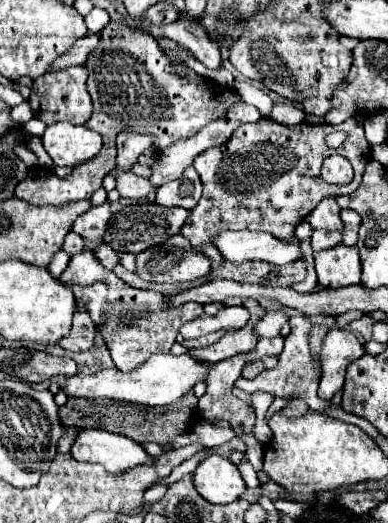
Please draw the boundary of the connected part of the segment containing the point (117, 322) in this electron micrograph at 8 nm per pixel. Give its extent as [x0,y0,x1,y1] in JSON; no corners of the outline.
[60,248,204,372]

